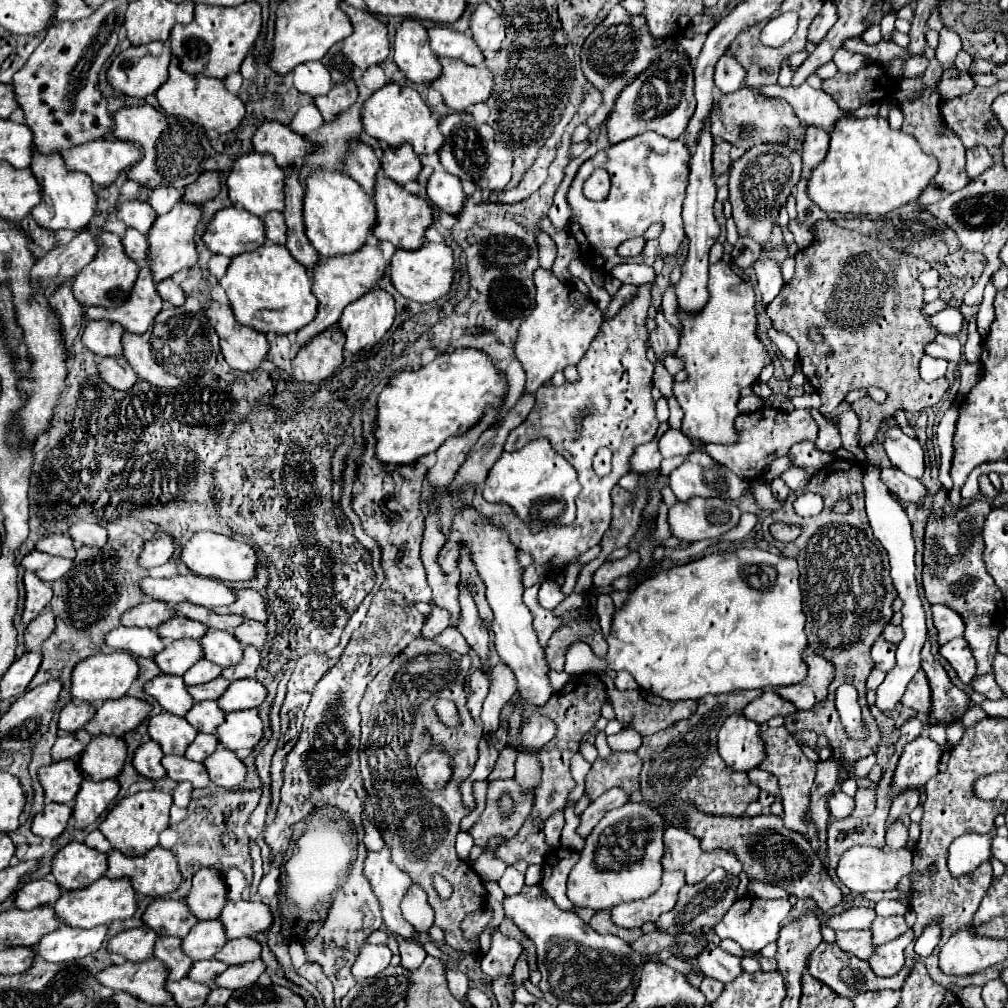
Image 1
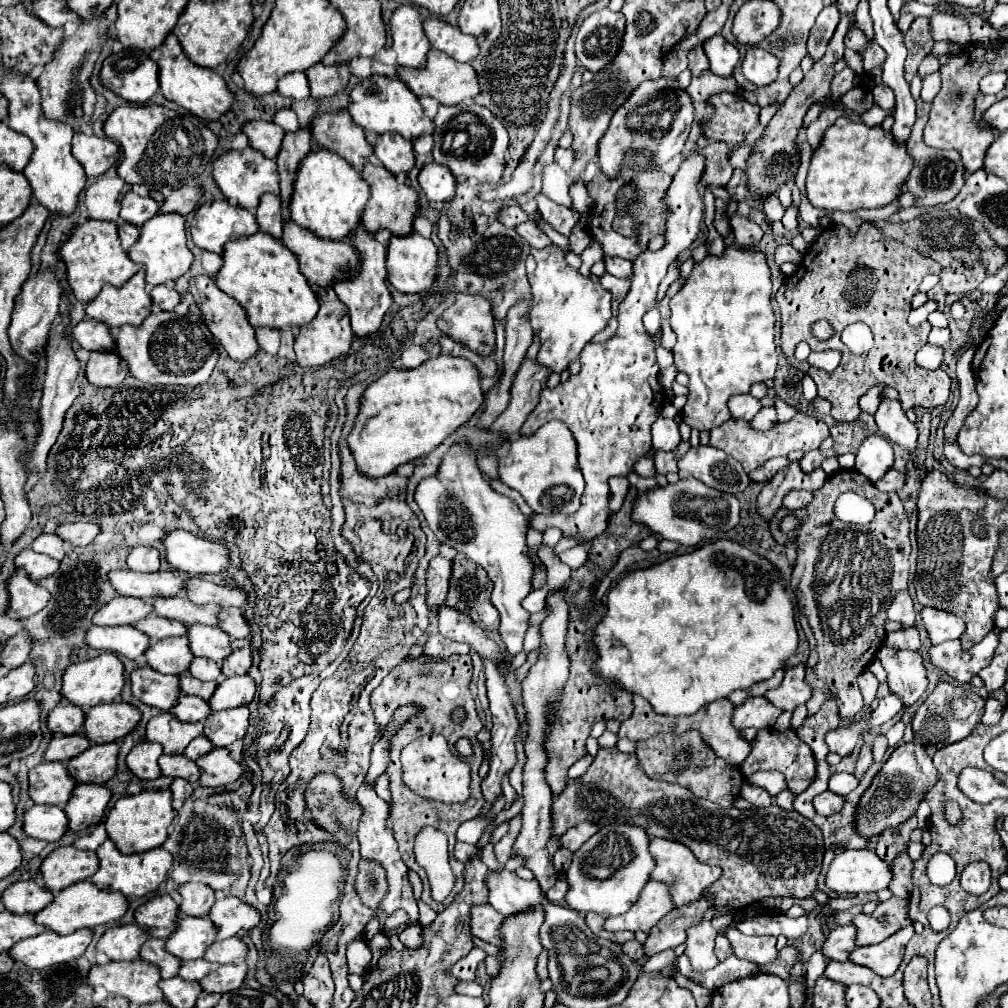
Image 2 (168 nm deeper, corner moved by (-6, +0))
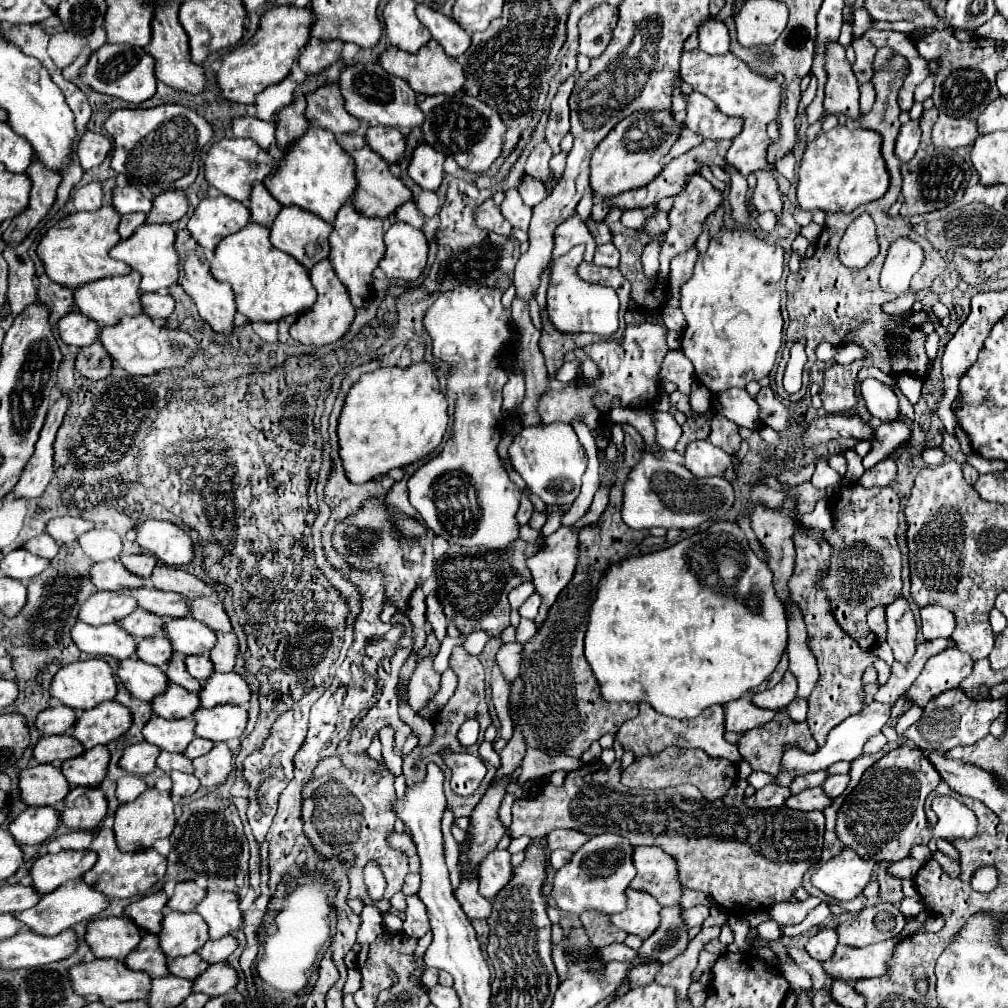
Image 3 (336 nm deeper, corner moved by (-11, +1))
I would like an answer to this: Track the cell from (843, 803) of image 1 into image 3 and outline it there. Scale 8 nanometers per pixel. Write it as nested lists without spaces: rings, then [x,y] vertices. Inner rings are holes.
[[[814,787],[814,789],[806,789],[798,795],[792,795],[786,805],[790,809],[798,809],[798,811],[824,811],[830,805],[830,797],[822,791],[822,787]]]

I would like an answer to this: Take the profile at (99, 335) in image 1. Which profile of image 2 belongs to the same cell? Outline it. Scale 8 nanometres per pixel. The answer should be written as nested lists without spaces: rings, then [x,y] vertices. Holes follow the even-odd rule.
[[[85,318],[79,324],[75,324],[71,328],[71,338],[79,342],[85,350],[113,350],[113,336],[109,334],[107,326],[91,318]]]

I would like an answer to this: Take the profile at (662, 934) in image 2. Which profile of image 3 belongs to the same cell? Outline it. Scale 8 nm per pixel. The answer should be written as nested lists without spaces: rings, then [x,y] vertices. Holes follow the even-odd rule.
[[[636,963],[634,969],[630,971],[630,987],[652,983],[658,971],[660,971],[660,963]]]

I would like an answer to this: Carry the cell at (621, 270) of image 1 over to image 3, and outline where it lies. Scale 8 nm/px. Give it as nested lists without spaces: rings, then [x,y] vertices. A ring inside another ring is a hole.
[[[612,243],[600,245],[600,247],[596,247],[594,263],[600,265],[600,267],[618,267],[618,263],[620,263],[620,253],[618,253],[618,249],[616,249]]]

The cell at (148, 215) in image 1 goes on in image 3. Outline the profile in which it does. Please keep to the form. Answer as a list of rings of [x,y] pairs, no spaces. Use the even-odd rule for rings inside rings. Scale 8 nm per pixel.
[[[126,185],[126,187],[118,187],[114,191],[114,199],[112,199],[114,209],[120,215],[128,215],[128,213],[148,213],[152,207],[152,201],[148,197],[144,197],[136,187]]]

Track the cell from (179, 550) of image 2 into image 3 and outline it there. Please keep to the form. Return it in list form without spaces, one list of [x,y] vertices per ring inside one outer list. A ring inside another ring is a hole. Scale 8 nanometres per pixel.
[[[148,519],[136,527],[136,541],[166,565],[188,565],[196,557],[190,533],[170,521]]]

